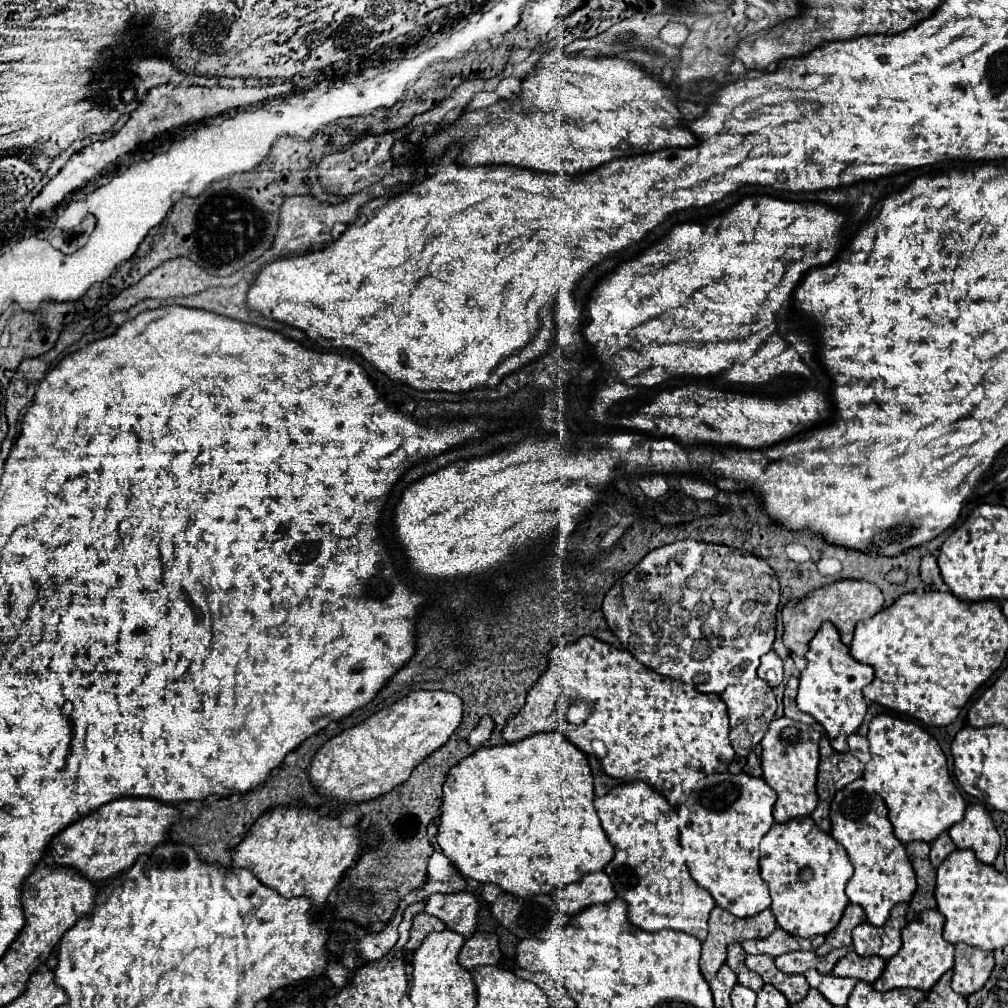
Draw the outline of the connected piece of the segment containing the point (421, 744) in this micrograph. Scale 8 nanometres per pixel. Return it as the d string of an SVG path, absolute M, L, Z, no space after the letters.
M413 691L407 697L395 701L391 707L385 707L371 715L367 721L345 729L341 735L327 741L313 757L309 775L311 781L317 783L319 791L327 797L335 797L339 801L349 803L361 803L375 799L383 793L389 793L397 785L405 783L411 775L411 771L435 749L443 747L447 739L453 735L453 731L461 725L463 719L463 701L455 693L447 691Z

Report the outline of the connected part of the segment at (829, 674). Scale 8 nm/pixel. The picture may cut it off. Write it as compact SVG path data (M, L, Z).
M823 623L817 635L811 639L809 651L805 653L807 667L801 671L799 677L799 693L797 693L797 707L819 721L827 737L837 751L847 749L847 737L857 731L863 723L867 713L867 705L863 699L861 689L873 681L873 667L855 661L849 655L849 647L845 647L839 639L839 633L833 623Z

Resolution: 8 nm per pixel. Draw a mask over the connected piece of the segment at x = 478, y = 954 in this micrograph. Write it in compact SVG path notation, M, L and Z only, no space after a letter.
M475 933L469 937L459 953L459 963L465 969L475 969L481 965L497 965L501 959L499 939L495 933Z

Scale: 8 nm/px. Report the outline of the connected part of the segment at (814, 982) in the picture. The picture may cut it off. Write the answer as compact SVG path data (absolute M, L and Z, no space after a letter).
M809 969L805 973L805 977L807 977L807 983L813 989L821 991L825 995L825 999L833 1005L847 1005L847 999L857 983L857 979L841 979L835 975L821 975L815 969Z

